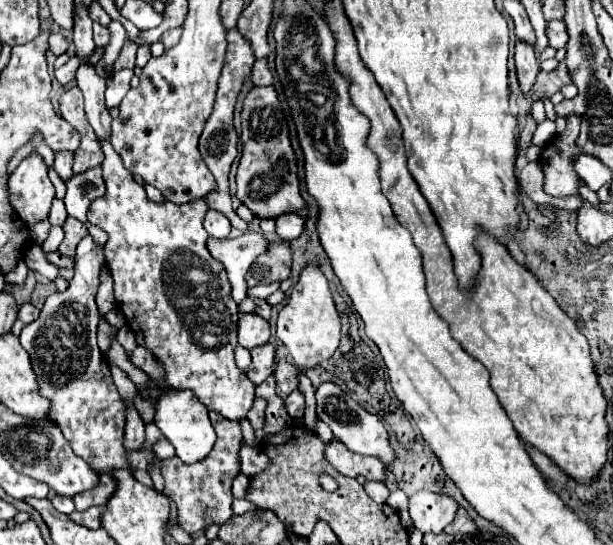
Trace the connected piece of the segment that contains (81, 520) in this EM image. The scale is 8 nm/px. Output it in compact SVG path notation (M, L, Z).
M91 507L87 511L73 511L69 515L71 521L87 527L87 529L99 529L101 527L101 521L99 521L99 515L105 511L105 507Z

